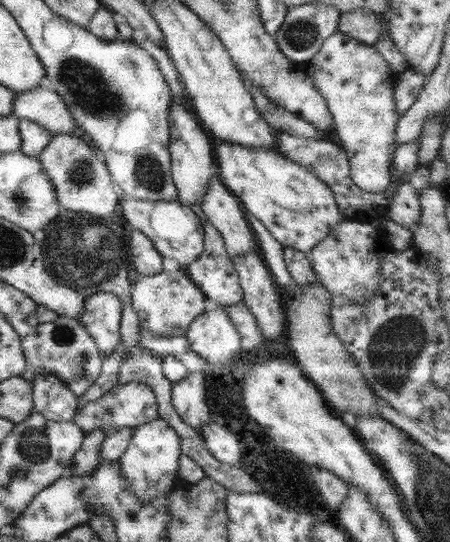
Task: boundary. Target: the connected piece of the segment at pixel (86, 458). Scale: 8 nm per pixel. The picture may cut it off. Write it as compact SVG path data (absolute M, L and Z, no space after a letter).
M93 430L93 432L85 435L81 447L73 457L73 465L69 465L69 472L71 472L69 476L89 475L99 466L101 446L106 440L107 434L103 430Z

